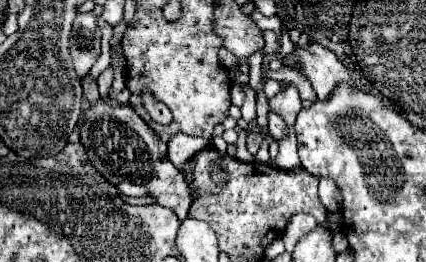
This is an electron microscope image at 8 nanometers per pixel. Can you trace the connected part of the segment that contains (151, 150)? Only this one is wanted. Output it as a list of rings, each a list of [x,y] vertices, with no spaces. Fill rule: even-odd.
[[[101,97],[89,105],[81,119],[81,145],[89,155],[95,169],[113,185],[129,179],[141,183],[157,199],[159,205],[169,207],[183,221],[193,201],[193,193],[183,173],[165,157],[167,145],[157,137],[157,133],[129,107],[129,105],[109,105]]]

